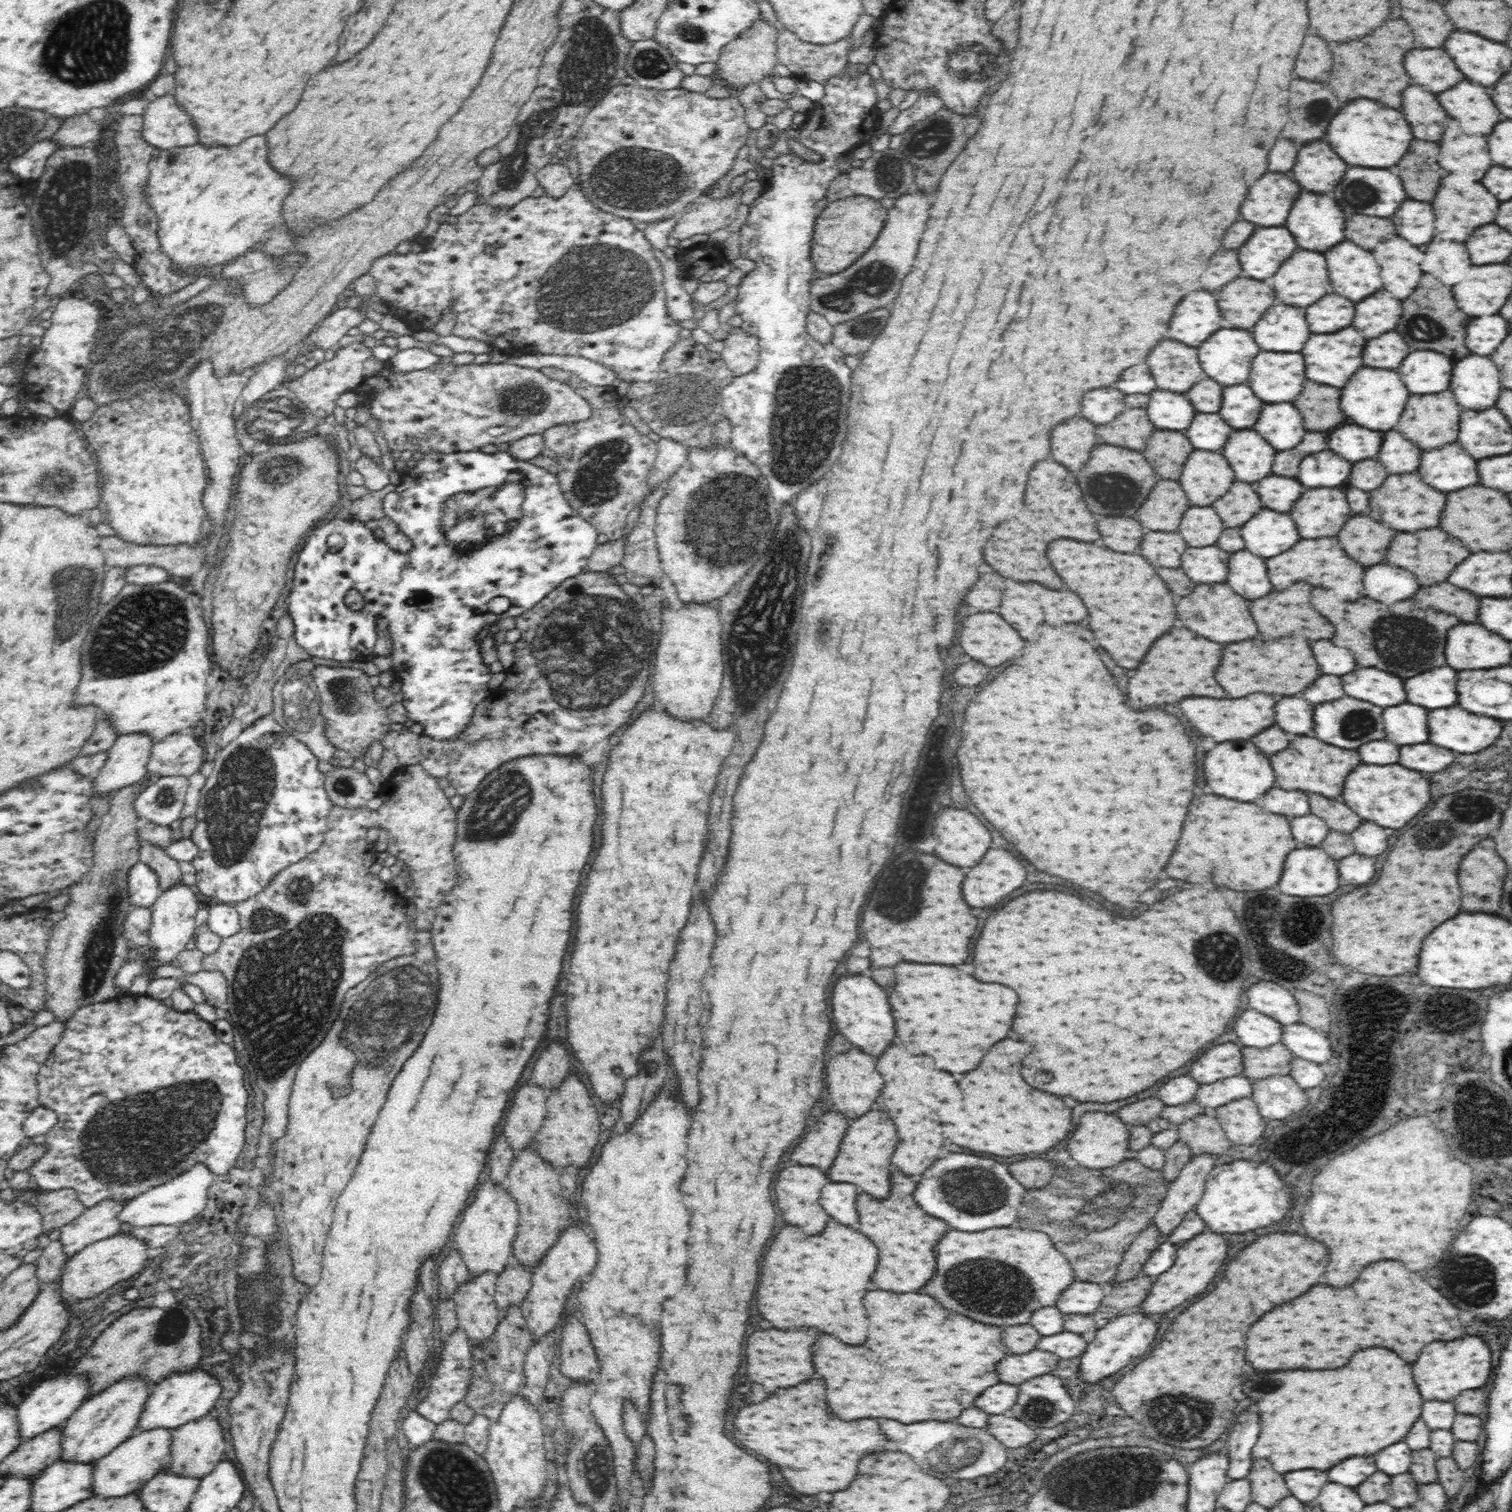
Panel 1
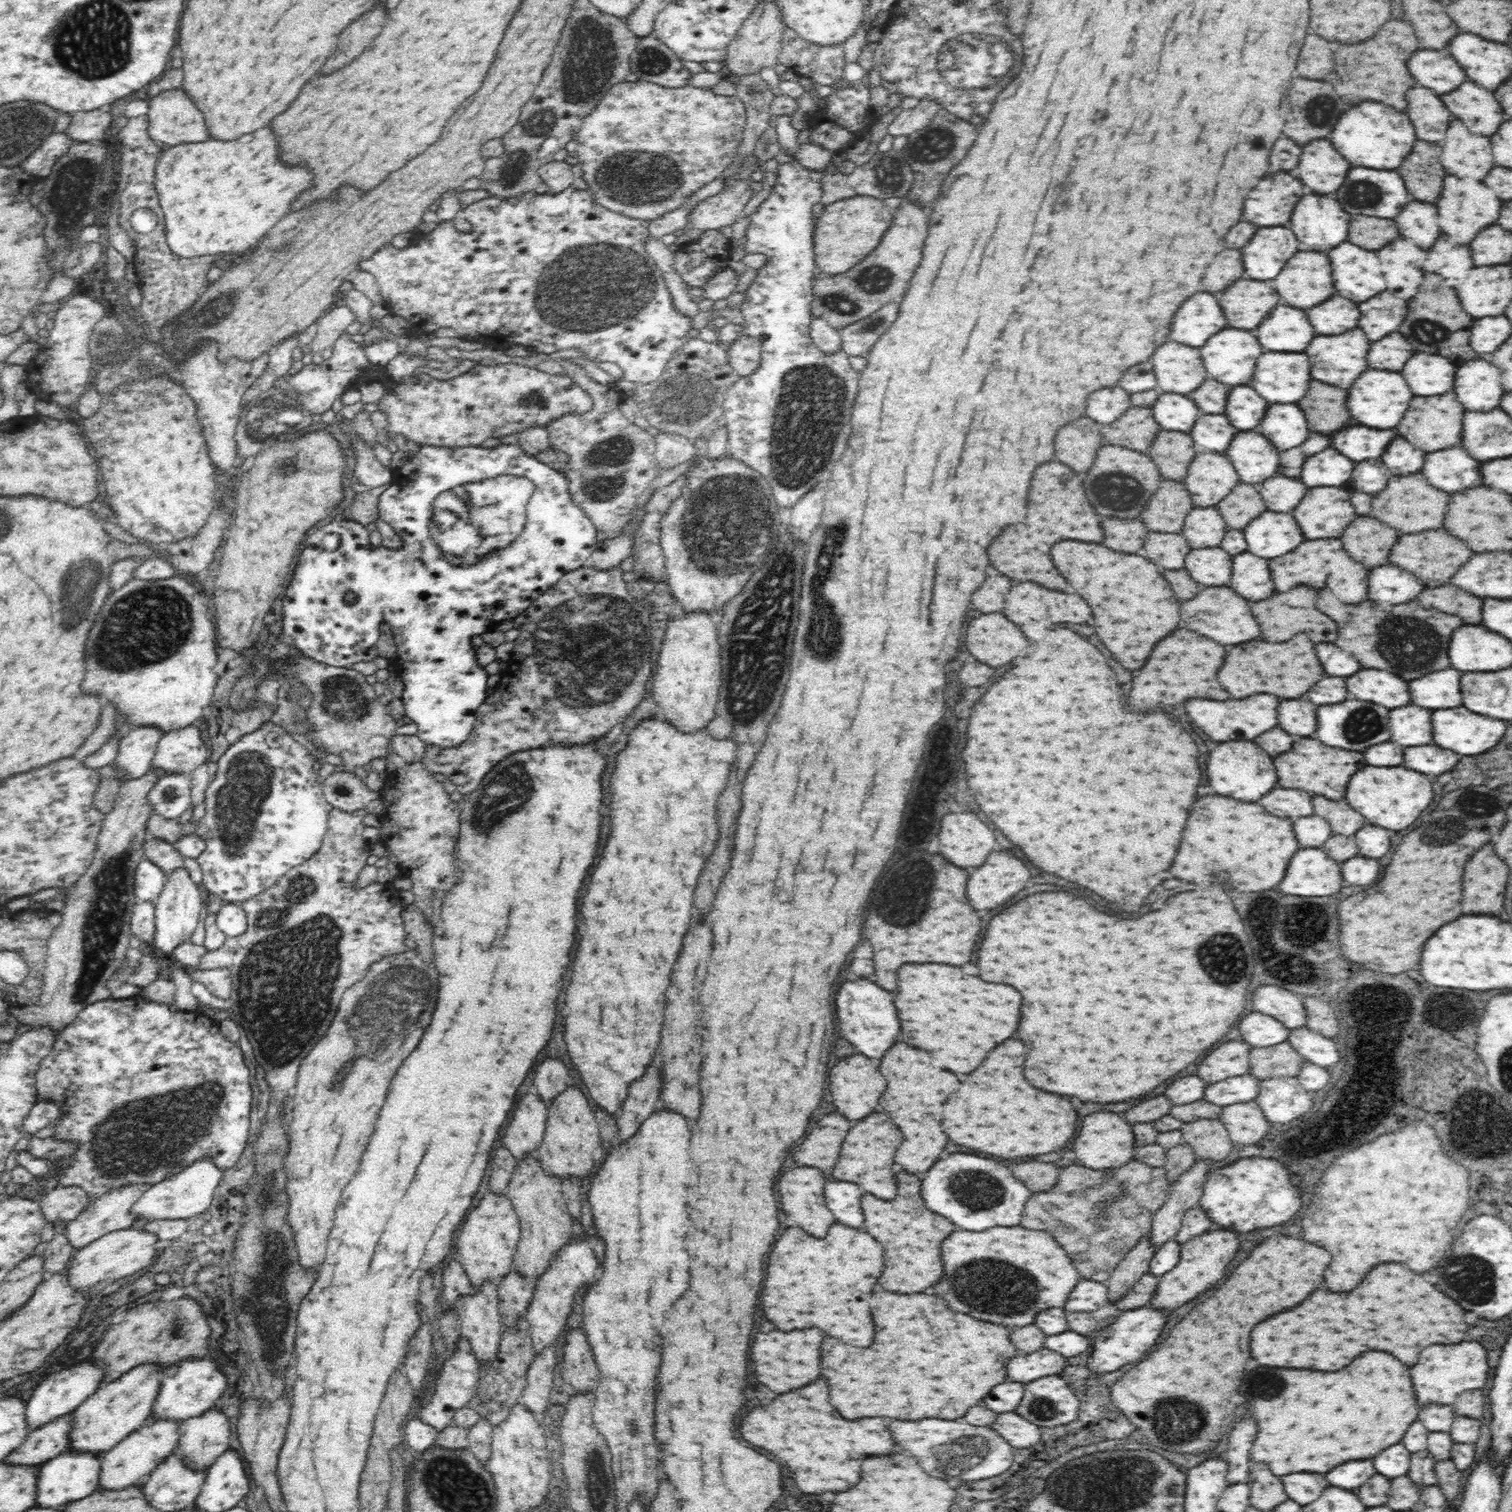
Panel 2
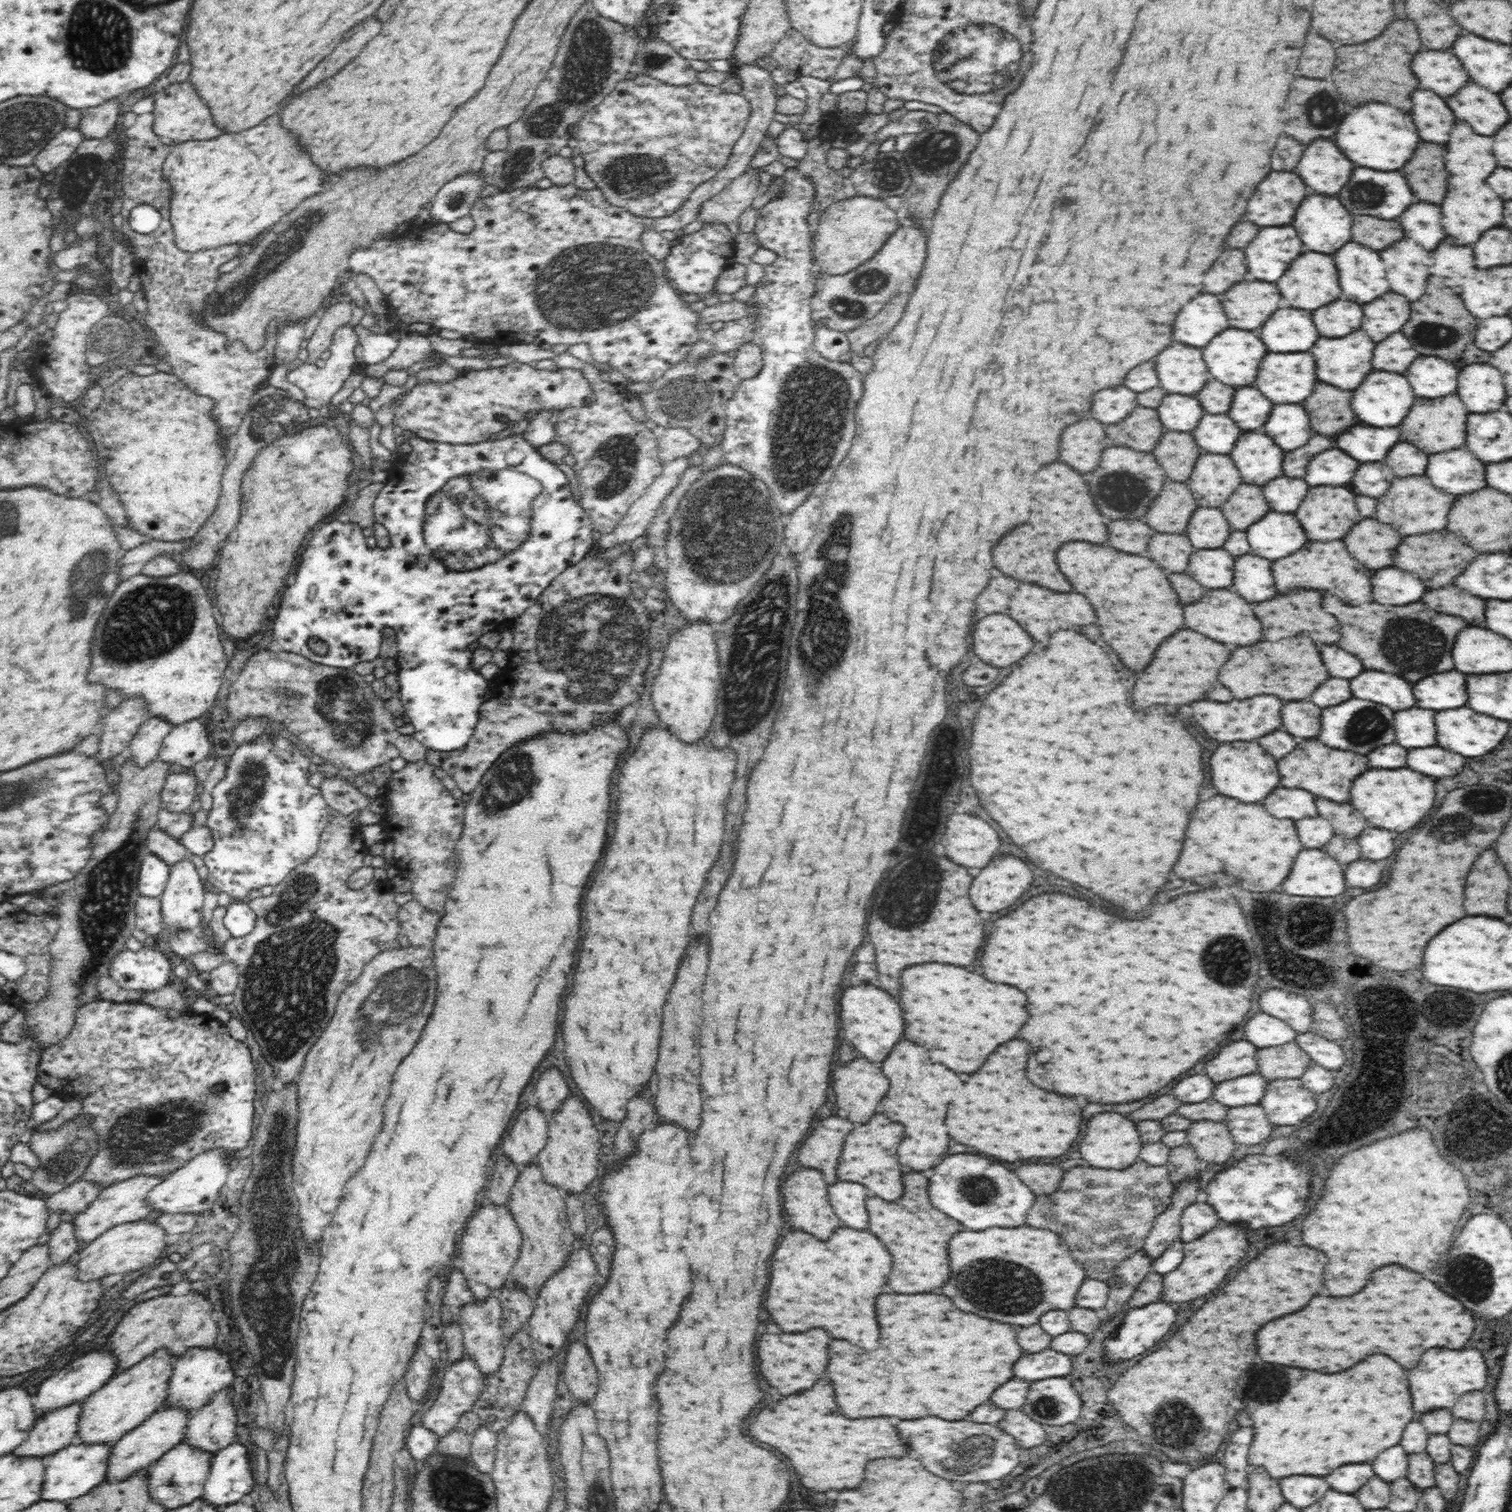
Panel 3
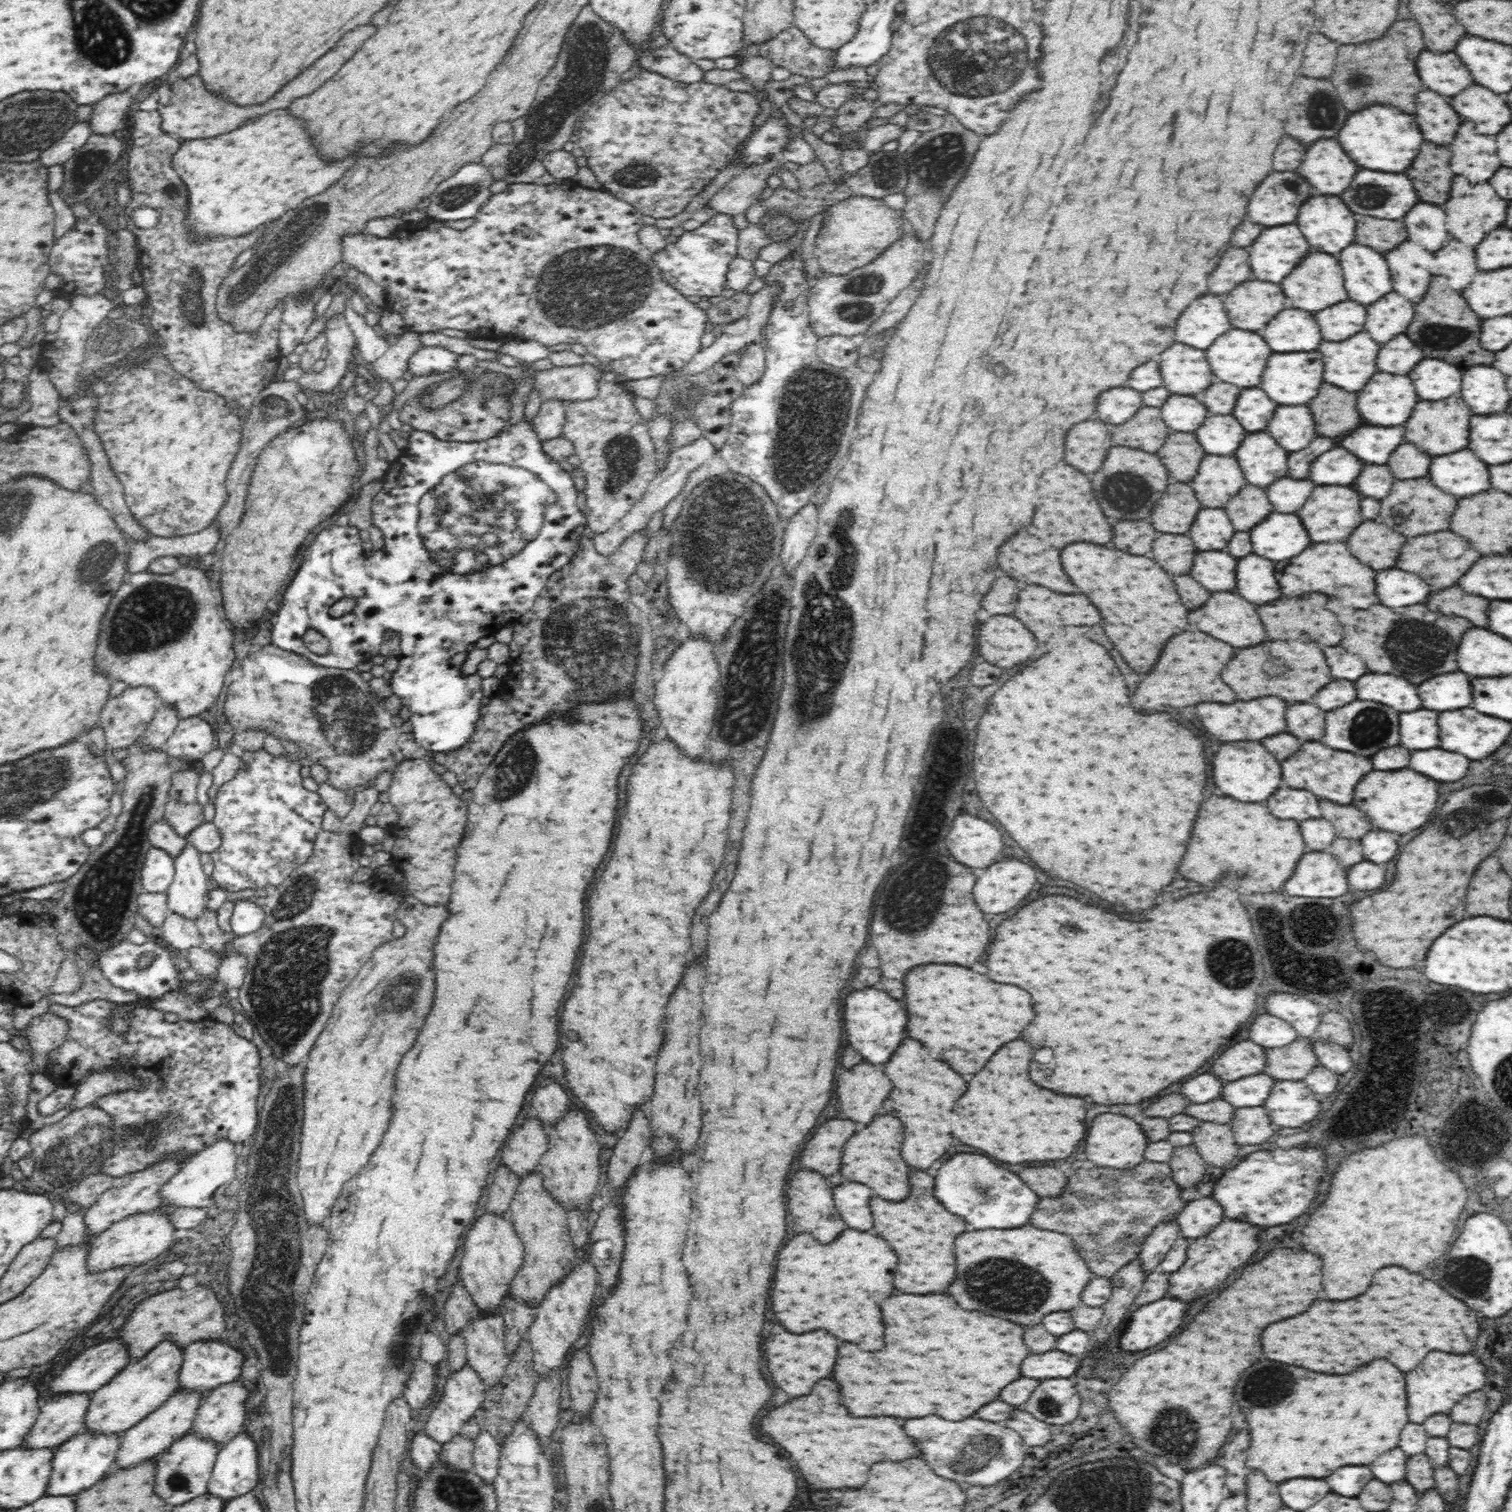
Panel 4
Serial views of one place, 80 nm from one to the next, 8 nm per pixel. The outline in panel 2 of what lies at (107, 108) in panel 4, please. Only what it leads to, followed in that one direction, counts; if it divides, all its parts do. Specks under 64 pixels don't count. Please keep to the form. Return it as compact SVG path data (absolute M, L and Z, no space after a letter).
M94 109L90 112L73 112L65 133L76 143L103 142L110 122L112 122L110 111L102 113L100 109Z

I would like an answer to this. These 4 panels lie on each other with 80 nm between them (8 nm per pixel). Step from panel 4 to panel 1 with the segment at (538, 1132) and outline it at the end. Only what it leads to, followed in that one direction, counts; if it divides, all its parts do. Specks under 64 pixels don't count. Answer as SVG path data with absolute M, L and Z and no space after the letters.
M526 1084L516 1090L508 1108L508 1112L512 1114L506 1114L502 1126L508 1143L516 1152L528 1148L535 1141L535 1134L540 1130L546 1116L546 1100L547 1092L544 1094L540 1086Z

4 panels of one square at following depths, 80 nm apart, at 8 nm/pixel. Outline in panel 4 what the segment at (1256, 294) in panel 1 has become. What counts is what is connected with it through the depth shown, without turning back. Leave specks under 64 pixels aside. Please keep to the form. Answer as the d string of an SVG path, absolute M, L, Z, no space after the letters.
M1248 280L1224 296L1232 328L1248 328L1252 332L1264 328L1282 308L1286 296L1278 284Z

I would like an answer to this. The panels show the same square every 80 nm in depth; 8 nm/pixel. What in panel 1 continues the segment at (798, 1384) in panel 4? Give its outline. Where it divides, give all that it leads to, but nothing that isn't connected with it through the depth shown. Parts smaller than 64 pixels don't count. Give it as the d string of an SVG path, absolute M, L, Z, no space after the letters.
M796 1328L796 1330L758 1330L750 1334L746 1342L746 1374L752 1382L764 1386L766 1392L774 1392L776 1388L796 1386L804 1380L810 1380L814 1374L812 1350L810 1346L816 1340L816 1330L812 1328Z

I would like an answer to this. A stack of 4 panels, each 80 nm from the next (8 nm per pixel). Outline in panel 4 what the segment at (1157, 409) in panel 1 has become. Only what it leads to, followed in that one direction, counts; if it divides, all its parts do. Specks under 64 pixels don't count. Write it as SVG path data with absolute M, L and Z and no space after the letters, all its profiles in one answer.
M1170 395L1161 406L1161 413L1167 428L1171 431L1194 433L1209 410L1199 401L1198 396Z

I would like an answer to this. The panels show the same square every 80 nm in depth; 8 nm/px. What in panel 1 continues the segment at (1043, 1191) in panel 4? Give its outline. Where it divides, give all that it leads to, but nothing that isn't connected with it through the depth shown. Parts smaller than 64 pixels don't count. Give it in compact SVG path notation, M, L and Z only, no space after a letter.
M1026 1158L1008 1164L1008 1170L1016 1180L1020 1180L1027 1190L1044 1188L1052 1178L1052 1166L1046 1160Z

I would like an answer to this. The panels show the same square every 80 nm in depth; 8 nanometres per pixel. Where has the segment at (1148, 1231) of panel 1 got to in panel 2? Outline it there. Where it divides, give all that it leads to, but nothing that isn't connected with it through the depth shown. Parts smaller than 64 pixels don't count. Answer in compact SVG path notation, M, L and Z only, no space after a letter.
M1150 1234L1144 1236L1138 1244L1133 1245L1131 1249L1122 1257L1120 1264L1109 1275L1107 1281L1103 1281L1110 1289L1108 1302L1115 1304L1121 1296L1128 1292L1133 1284L1149 1272L1149 1264L1155 1253L1150 1241Z

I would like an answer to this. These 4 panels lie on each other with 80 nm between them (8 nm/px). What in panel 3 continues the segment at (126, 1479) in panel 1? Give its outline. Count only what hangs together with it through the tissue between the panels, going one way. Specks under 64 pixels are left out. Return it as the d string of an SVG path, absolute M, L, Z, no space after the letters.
M171 1406L160 1407L152 1416L136 1426L118 1442L112 1445L111 1455L108 1457L106 1480L108 1482L124 1482L130 1478L130 1474L146 1471L150 1464L154 1464L180 1442L185 1441L184 1431L190 1414L189 1410L183 1408L172 1408Z

